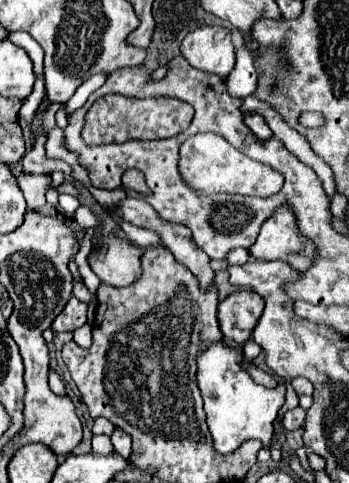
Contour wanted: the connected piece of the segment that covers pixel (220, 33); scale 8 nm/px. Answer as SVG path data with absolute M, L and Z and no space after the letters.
M205 25L191 31L181 43L181 53L191 67L219 77L227 77L235 65L231 31L221 25Z

